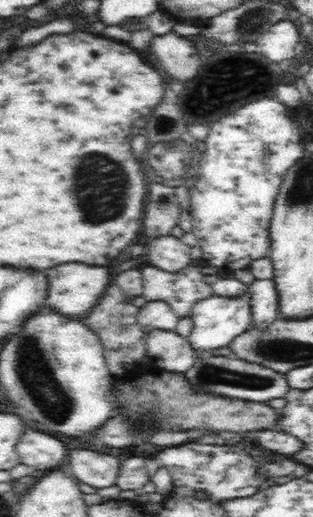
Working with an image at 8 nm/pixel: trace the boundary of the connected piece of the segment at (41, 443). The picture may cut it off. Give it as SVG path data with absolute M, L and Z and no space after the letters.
M30 425L17 441L16 452L20 463L37 467L37 469L59 467L61 461L67 457L67 449L63 441Z

